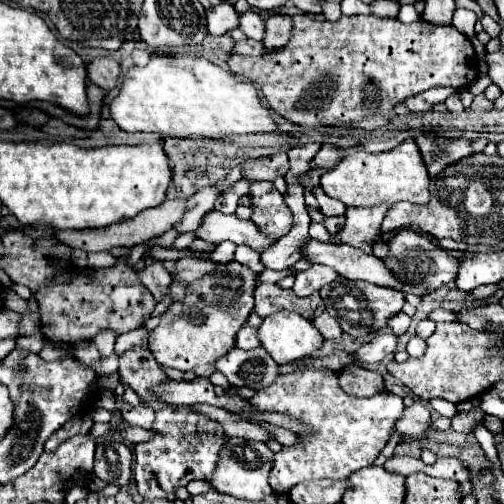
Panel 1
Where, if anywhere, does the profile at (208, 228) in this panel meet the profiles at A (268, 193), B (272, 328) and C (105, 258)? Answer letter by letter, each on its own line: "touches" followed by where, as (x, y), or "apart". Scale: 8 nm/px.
A: touches (260, 230)
B: apart
C: apart

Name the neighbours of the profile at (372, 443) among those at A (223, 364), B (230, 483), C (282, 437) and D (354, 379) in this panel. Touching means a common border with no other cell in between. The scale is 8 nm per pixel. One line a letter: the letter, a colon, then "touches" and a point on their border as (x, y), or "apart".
A: touches (269, 385)
B: touches (269, 475)
C: touches (295, 445)
D: touches (355, 395)

